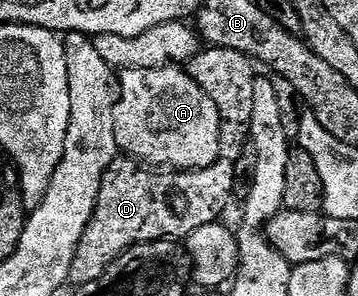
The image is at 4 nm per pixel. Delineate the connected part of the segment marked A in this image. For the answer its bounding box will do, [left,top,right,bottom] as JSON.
[114,65,222,171]

